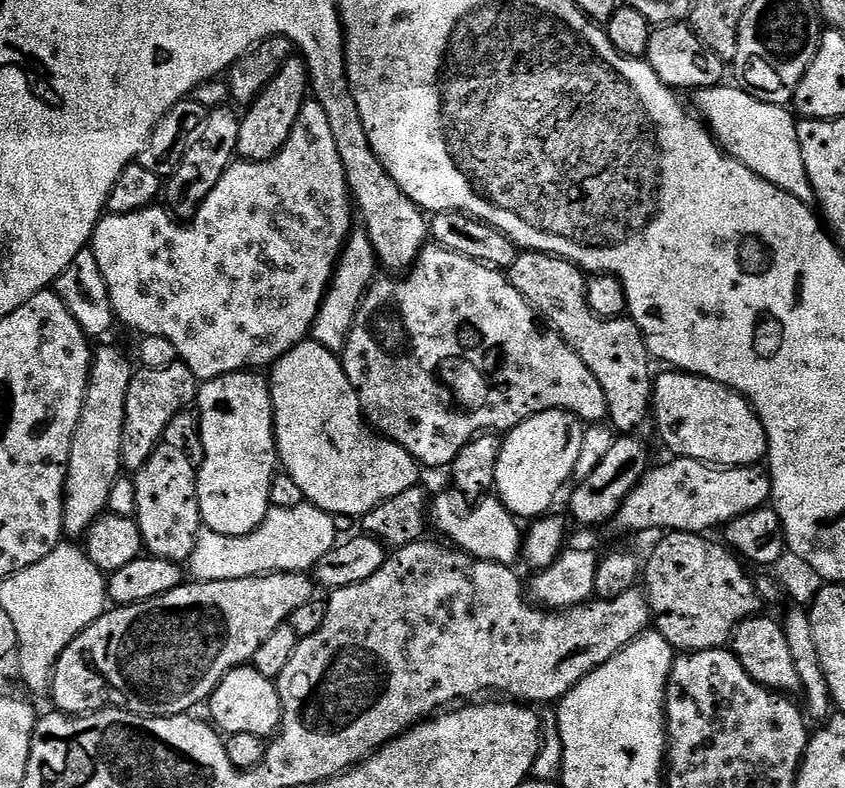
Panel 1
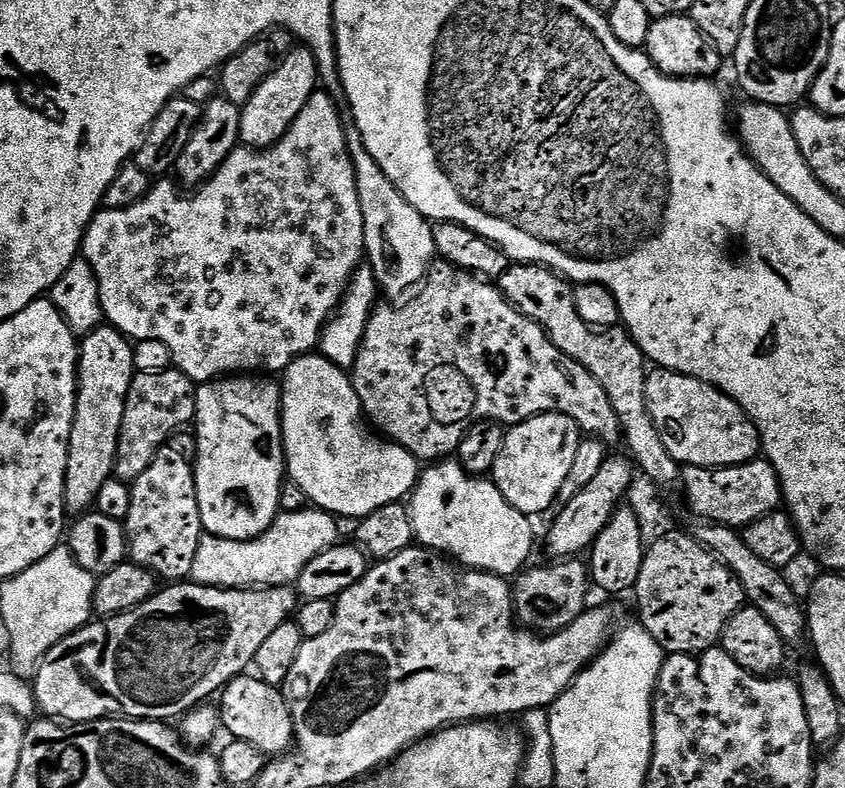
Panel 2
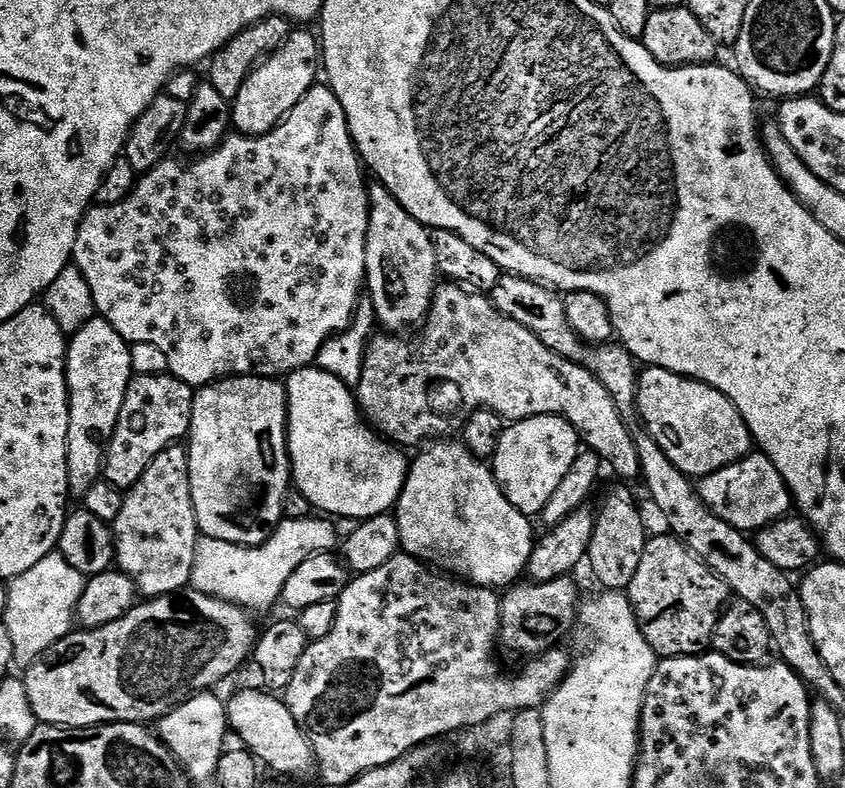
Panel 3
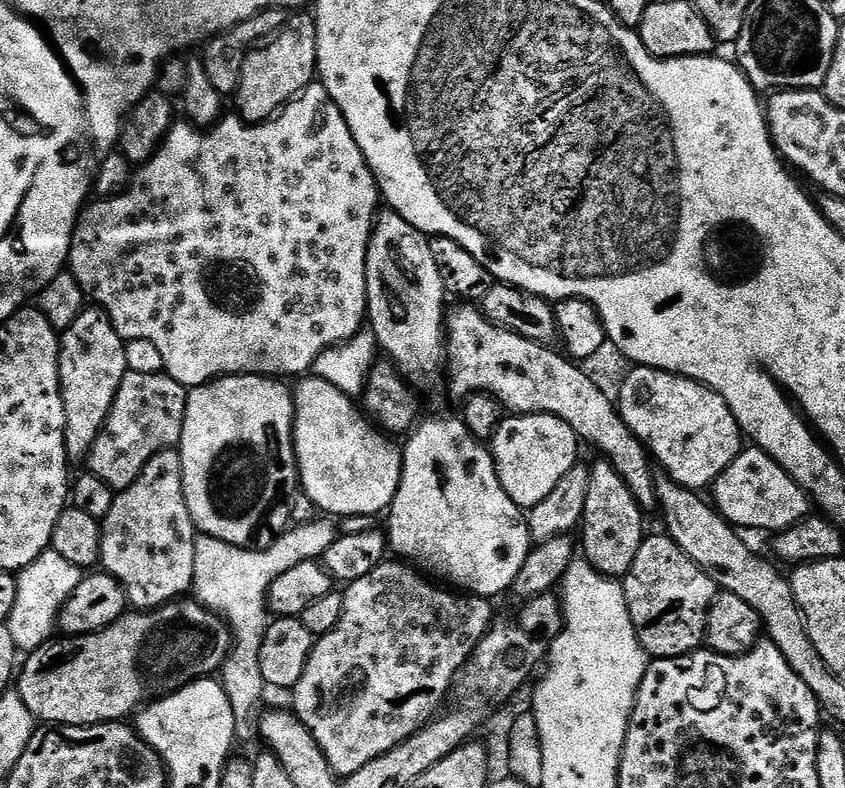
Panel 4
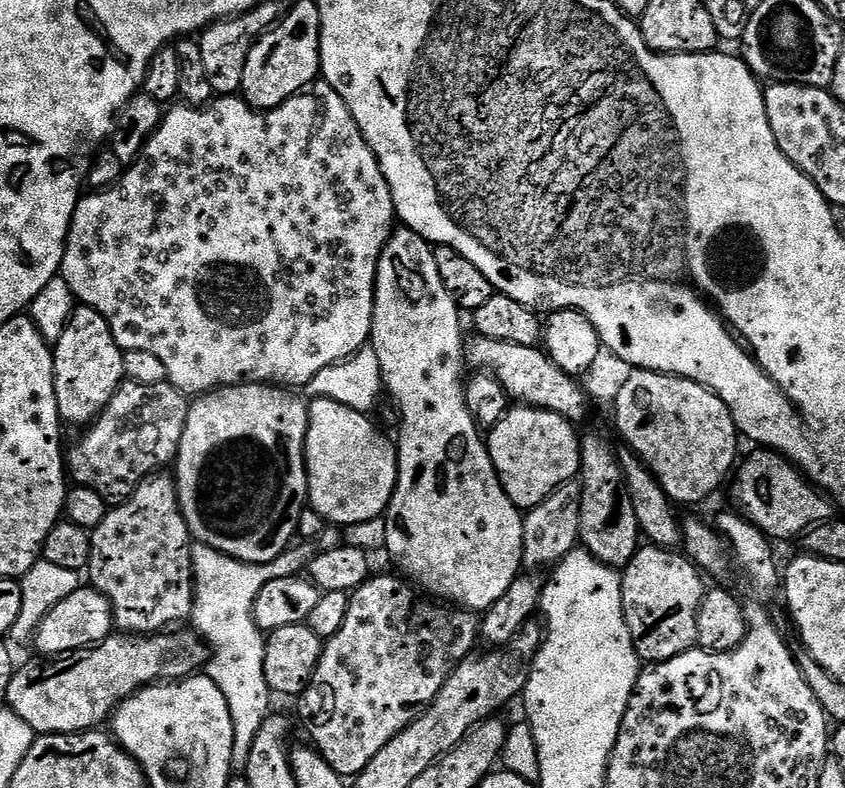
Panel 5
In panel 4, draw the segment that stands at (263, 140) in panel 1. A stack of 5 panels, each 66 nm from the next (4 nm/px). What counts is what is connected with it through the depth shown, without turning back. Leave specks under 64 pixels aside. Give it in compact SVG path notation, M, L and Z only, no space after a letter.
M300 10L289 15L286 26L277 36L255 48L242 66L242 82L234 94L235 111L248 124L263 124L284 111L301 92L305 92L318 76L318 30L315 15Z

